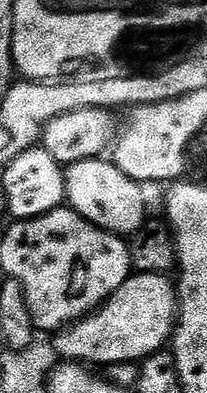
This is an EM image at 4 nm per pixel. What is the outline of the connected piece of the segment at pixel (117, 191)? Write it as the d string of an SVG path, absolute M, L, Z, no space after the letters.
M105 157L75 161L65 167L68 206L91 225L110 231L113 235L131 237L147 222L145 191L142 184L127 177L127 173L120 171L116 163Z

